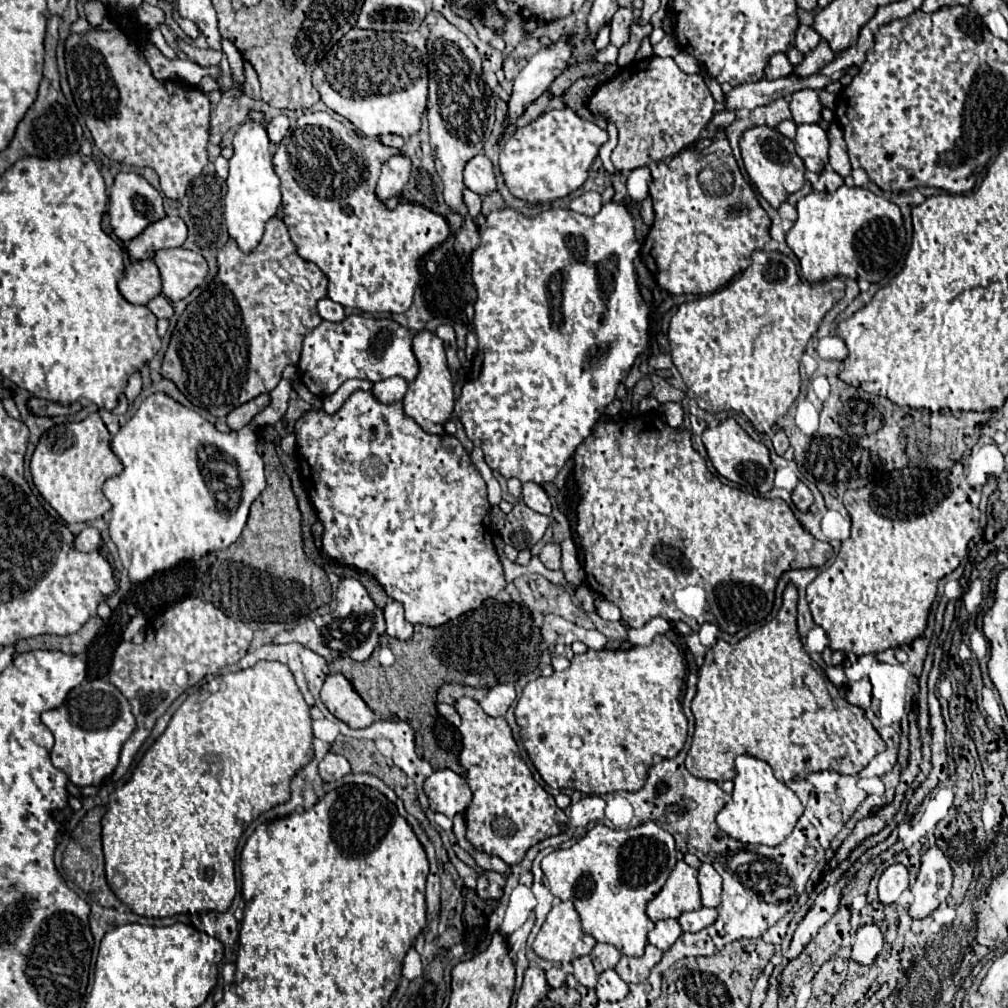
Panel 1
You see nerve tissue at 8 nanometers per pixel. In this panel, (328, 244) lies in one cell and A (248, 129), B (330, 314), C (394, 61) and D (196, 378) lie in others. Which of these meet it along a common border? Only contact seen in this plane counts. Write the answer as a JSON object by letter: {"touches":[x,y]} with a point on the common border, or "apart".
{"A":{"touches":[276,175]},"B":{"touches":[335,302]},"C":{"touches":[369,136]},"D":{"touches":[303,258]}}

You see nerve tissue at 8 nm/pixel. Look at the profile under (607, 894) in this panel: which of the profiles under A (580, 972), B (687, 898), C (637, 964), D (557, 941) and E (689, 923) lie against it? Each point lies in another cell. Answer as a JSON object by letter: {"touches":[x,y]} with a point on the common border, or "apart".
{"A":"apart","B":{"touches":[656,894]},"C":{"touches":[635,956]},"D":{"touches":[580,918]},"E":"apart"}

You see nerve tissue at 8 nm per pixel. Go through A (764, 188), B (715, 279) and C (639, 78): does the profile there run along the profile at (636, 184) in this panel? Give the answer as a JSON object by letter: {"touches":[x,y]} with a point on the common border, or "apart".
{"A":"apart","B":{"touches":[649,180]},"C":{"touches":[638,168]}}

